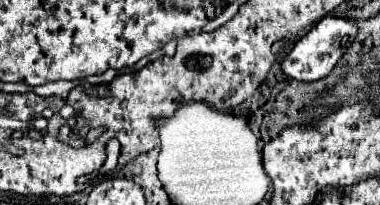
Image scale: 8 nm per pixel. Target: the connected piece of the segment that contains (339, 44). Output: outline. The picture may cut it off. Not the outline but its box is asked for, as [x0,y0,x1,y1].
[281,18,357,82]

